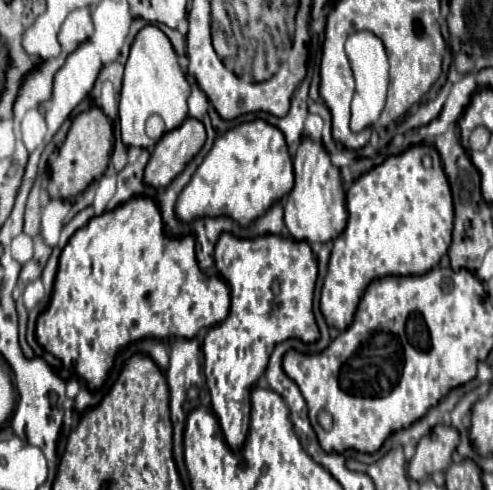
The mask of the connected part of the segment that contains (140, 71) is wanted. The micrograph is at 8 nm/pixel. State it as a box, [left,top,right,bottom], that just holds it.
[119,26,189,150]

